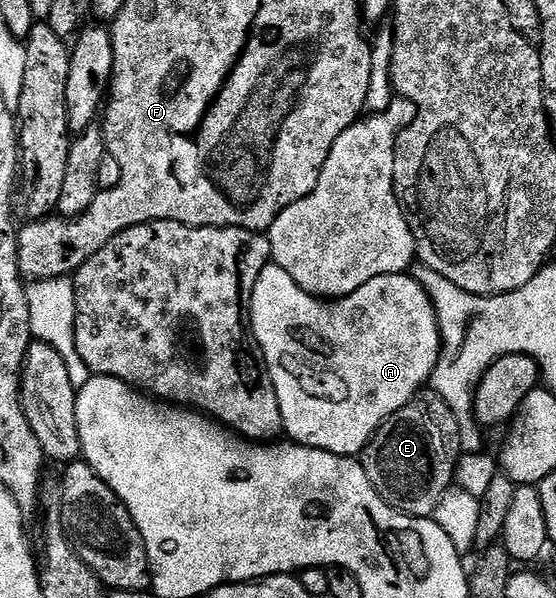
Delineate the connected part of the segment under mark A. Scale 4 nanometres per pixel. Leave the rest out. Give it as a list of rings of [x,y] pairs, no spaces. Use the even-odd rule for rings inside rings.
[[[269,264],[266,268],[262,268],[262,276],[258,276],[258,284],[254,284],[250,313],[252,315],[252,334],[262,348],[272,383],[276,389],[278,404],[282,408],[284,434],[292,437],[289,439],[293,443],[309,446],[315,450],[325,450],[331,454],[363,455],[369,440],[376,435],[376,429],[429,385],[440,355],[440,325],[436,319],[436,310],[432,307],[430,296],[424,291],[422,284],[418,284],[412,279],[411,273],[408,272],[378,276],[374,280],[370,280],[370,284],[362,284],[362,288],[358,288],[358,292],[347,294],[344,298],[325,300],[316,298],[302,288],[298,288],[298,284],[294,284],[294,280],[290,280],[289,274],[282,272],[282,268],[278,268],[275,264]]]

